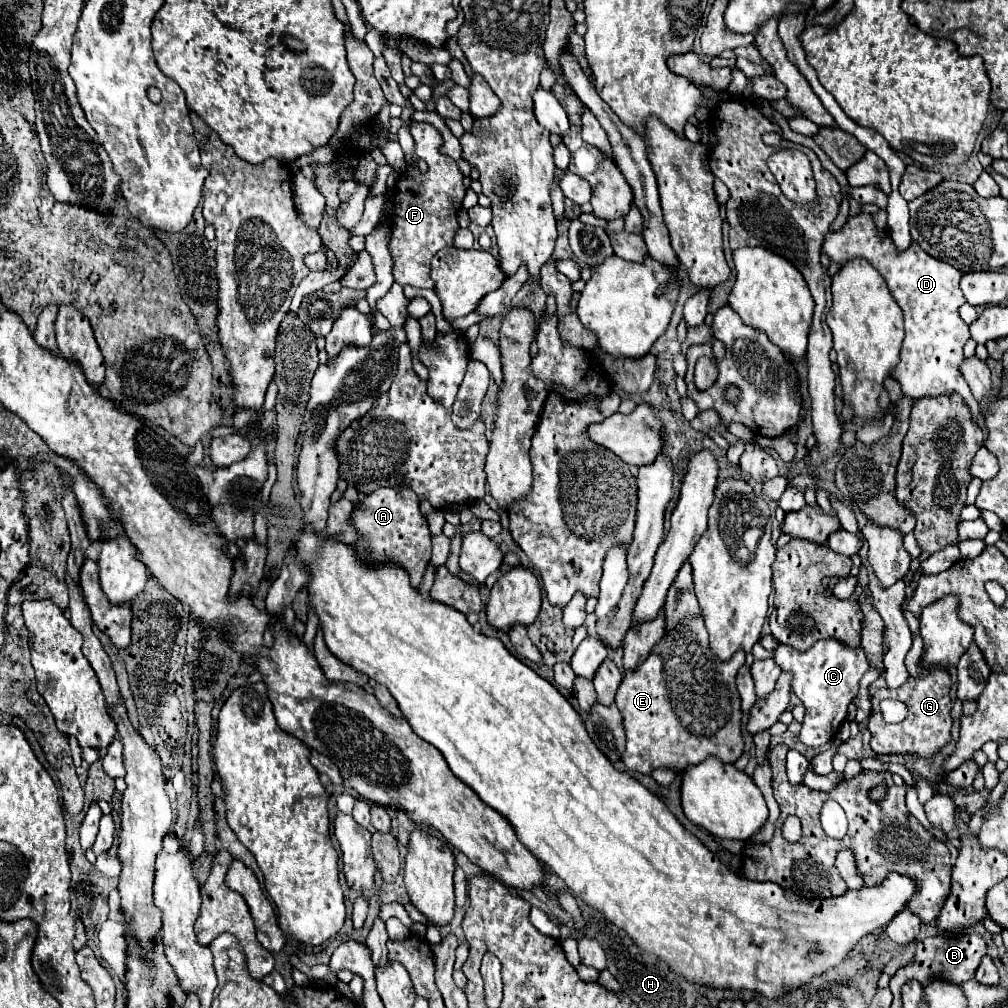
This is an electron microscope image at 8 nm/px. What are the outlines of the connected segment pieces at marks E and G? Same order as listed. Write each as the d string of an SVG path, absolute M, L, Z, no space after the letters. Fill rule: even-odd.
M684 619L684 623L666 631L634 673L626 671L616 707L624 717L626 751L622 763L630 771L650 775L658 767L682 771L686 765L702 763L708 755L734 763L744 753L742 709L736 689L736 673L746 661L746 651L722 661L708 647L704 619Z
M918 665L918 675L908 677L908 681L898 689L876 689L872 695L872 715L868 719L868 729L872 733L870 747L876 755L916 755L916 757L932 757L950 741L952 727L952 699L950 699L952 677L948 671L924 671ZM882 699L898 699L908 707L908 715L900 723L886 723L880 715Z

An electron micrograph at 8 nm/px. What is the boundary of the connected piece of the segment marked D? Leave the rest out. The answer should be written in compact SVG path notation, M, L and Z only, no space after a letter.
M852 215L840 231L830 231L826 235L822 251L840 265L852 257L864 257L886 279L892 297L904 313L906 337L902 343L902 355L890 375L900 383L902 393L912 399L958 393L968 403L974 419L978 421L980 403L976 403L976 399L970 393L970 387L964 383L964 377L958 371L958 365L964 361L962 347L970 339L968 325L958 315L960 305L966 303L964 293L960 291L962 273L956 267L924 253L924 249L920 249L916 241L912 241L908 251L898 253L892 239L888 235L880 237L874 229L876 227L872 215Z

